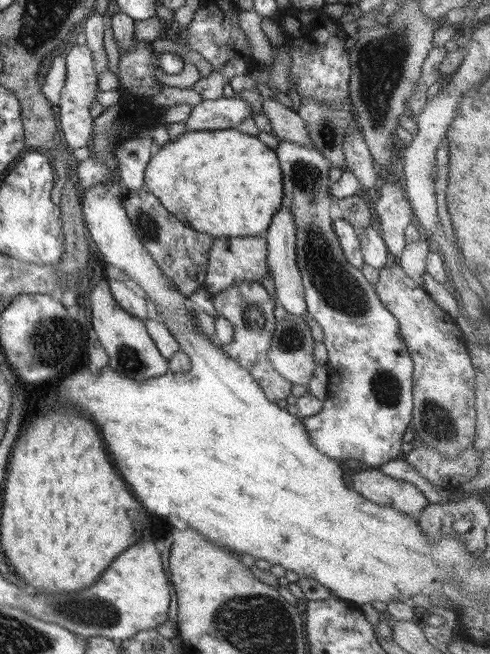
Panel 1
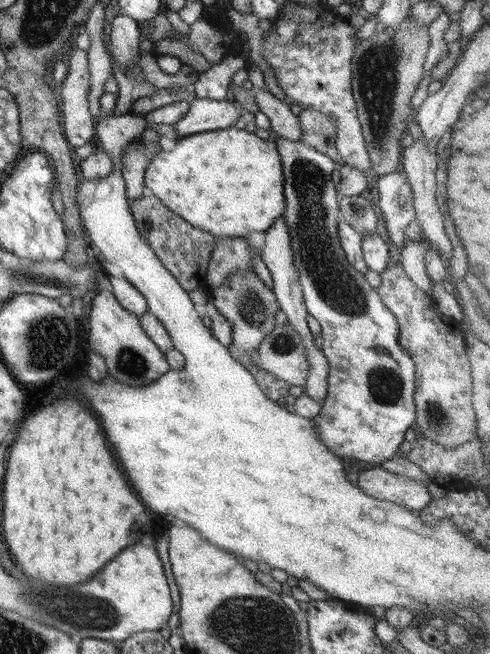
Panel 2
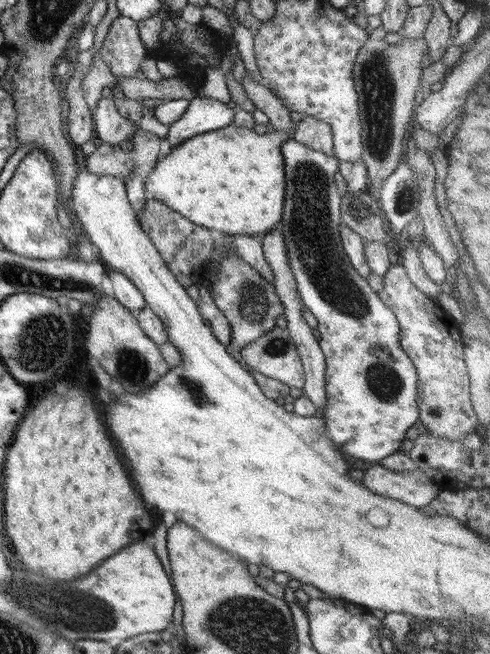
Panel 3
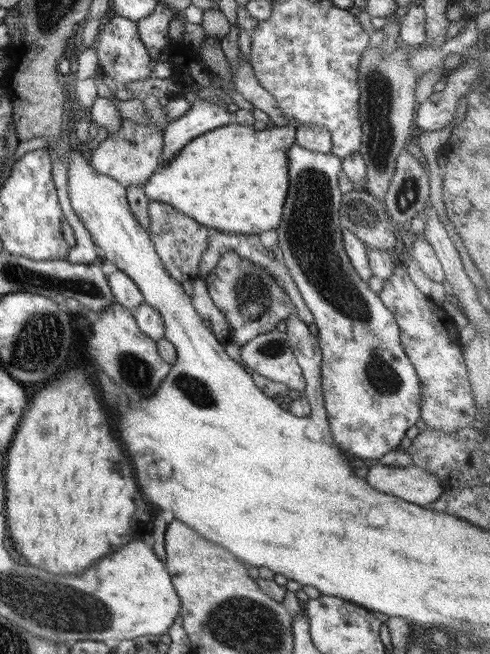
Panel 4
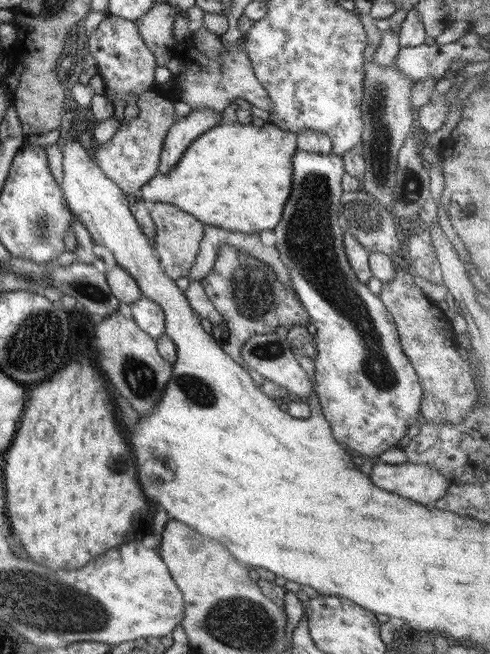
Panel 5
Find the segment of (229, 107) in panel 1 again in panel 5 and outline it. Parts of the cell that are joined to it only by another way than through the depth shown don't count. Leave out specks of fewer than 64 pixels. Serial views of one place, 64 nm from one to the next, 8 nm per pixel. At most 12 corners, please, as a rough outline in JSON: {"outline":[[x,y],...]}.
{"outline":[[193,111],[163,143],[158,173],[170,175],[190,144],[223,115]]}

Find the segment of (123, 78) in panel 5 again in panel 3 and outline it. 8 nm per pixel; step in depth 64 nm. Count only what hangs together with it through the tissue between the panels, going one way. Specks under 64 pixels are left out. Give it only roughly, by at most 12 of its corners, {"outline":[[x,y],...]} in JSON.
{"outline":[[117,17],[100,54],[116,78],[142,77],[137,21]]}

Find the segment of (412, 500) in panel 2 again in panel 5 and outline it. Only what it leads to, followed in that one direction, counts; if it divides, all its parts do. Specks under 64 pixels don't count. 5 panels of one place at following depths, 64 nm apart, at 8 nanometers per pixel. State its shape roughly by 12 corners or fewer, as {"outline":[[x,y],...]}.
{"outline":[[410,462],[373,463],[378,488],[427,506],[451,484]]}

